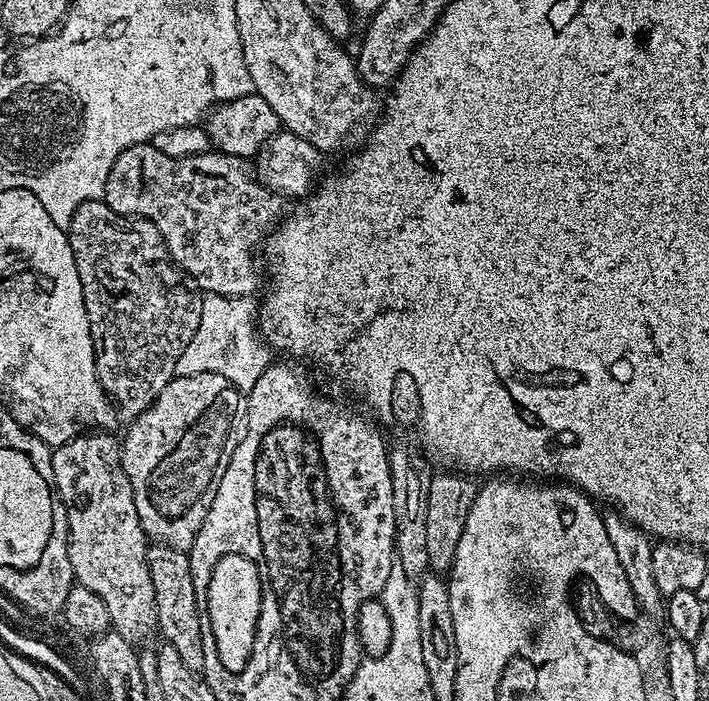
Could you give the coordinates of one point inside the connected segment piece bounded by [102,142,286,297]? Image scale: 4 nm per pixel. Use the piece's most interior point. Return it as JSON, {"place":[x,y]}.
{"place":[213,214]}

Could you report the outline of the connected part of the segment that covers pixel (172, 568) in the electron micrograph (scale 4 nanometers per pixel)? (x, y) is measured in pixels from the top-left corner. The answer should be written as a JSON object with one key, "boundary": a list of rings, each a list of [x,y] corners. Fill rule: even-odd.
{"boundary":[[[153,543],[148,550],[150,582],[154,582],[156,603],[156,627],[163,643],[174,646],[178,655],[190,670],[197,674],[204,671],[204,647],[202,646],[202,622],[198,614],[198,598],[194,594],[194,580],[190,574],[188,552],[174,546]]]}

